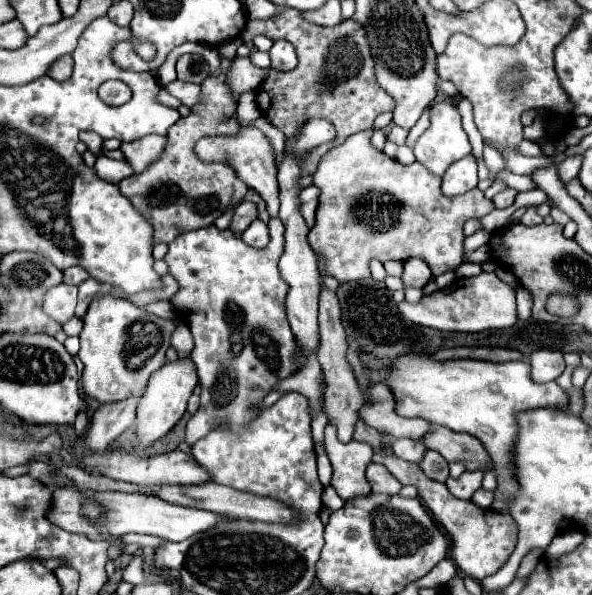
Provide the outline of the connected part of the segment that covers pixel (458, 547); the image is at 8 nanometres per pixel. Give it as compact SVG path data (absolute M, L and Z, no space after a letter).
M373 455L373 461L385 465L403 485L415 485L419 489L419 497L425 501L425 506L433 513L436 521L439 521L447 533L453 539L451 557L459 565L459 569L467 577L487 577L497 573L499 567L509 559L517 545L517 525L511 515L495 513L491 509L481 509L473 501L463 501L457 497L451 497L445 483L431 481L419 465L407 463L395 455Z

